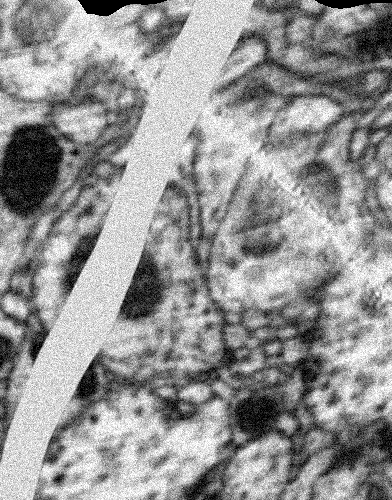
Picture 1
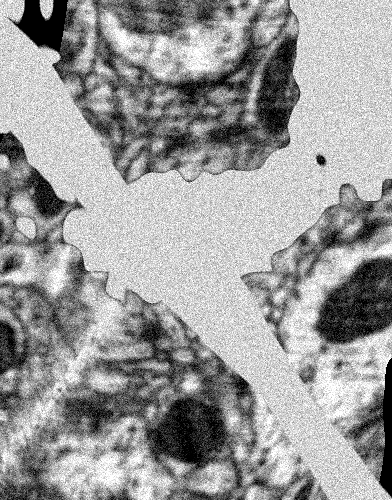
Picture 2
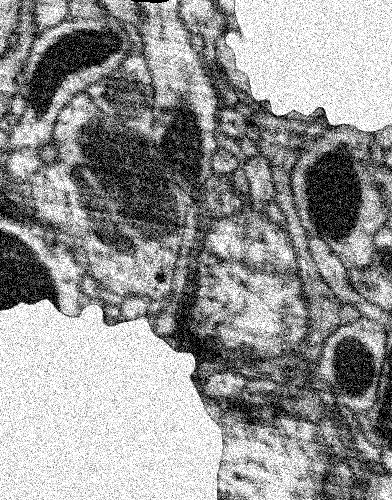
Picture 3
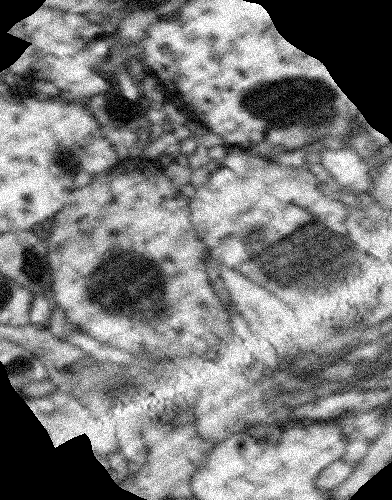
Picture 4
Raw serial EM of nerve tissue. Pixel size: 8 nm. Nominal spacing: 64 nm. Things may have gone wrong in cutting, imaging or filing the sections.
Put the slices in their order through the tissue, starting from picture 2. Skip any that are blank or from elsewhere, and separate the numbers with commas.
2, 3, 1, 4

